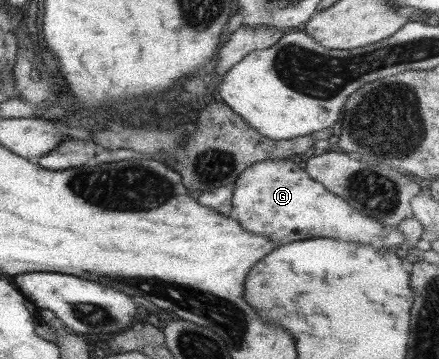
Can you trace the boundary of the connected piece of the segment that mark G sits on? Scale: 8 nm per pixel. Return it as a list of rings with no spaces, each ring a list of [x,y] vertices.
[[[263,160],[251,164],[246,170],[238,174],[234,181],[230,204],[231,214],[236,214],[234,220],[240,218],[238,222],[246,232],[262,234],[262,236],[266,236],[274,242],[280,242],[280,244],[322,237],[368,244],[378,249],[382,246],[384,236],[389,232],[389,229],[382,226],[378,220],[360,214],[358,210],[348,206],[342,197],[327,191],[292,160]]]

